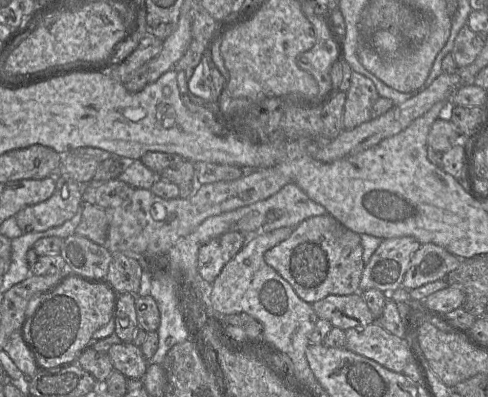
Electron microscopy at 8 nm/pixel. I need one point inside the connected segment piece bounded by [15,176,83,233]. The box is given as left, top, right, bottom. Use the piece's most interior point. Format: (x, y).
(62, 206)

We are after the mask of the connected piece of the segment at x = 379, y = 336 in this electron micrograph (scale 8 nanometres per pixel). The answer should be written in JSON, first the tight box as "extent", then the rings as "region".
{"extent":[345,322,414,373],"region":[[[377,322],[345,331],[345,349],[373,360],[384,368],[402,373],[414,361],[410,343],[386,331]]]}

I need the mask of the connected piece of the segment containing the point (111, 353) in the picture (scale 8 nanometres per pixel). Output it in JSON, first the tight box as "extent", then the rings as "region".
{"extent":[107,343,148,379],"region":[[[132,343],[114,344],[107,352],[113,367],[128,379],[141,379],[148,367],[140,348]]]}

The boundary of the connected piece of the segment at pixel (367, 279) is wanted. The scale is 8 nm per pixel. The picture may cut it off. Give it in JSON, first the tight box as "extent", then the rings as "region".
{"extent":[359,237,421,293],"region":[[[412,237],[384,239],[364,266],[359,292],[376,289],[382,293],[391,293],[401,288],[411,258],[420,246],[421,244]]]}

